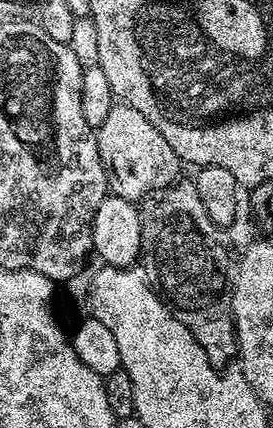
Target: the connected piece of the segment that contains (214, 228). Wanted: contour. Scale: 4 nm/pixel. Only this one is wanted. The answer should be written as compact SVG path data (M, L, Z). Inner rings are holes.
M174 182L140 201L141 256L166 304L191 330L207 358L219 369L238 355L233 324L235 256L223 228L208 217L193 182Z

